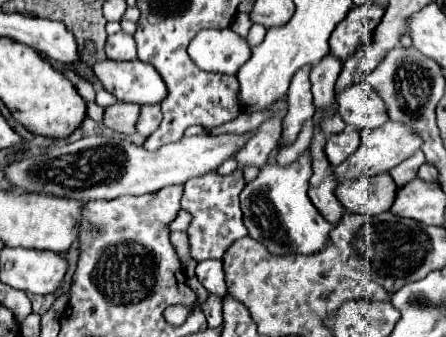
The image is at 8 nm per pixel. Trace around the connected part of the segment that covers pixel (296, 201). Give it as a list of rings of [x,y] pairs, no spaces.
[[[302,152],[300,158],[288,168],[280,168],[276,162],[266,164],[260,170],[258,178],[246,184],[240,194],[244,224],[248,228],[250,238],[266,244],[266,248],[278,256],[286,254],[310,256],[312,252],[322,252],[322,246],[328,244],[332,224],[326,224],[326,220],[310,202],[306,194],[308,178],[310,178],[310,160],[308,154]]]

